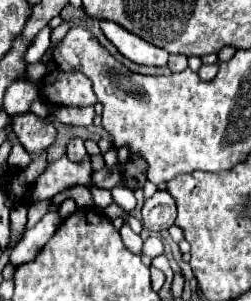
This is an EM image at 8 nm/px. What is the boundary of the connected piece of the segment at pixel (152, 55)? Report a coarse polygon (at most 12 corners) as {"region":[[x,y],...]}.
{"region":[[101,21],[105,37],[133,63],[167,65],[169,53]]}

